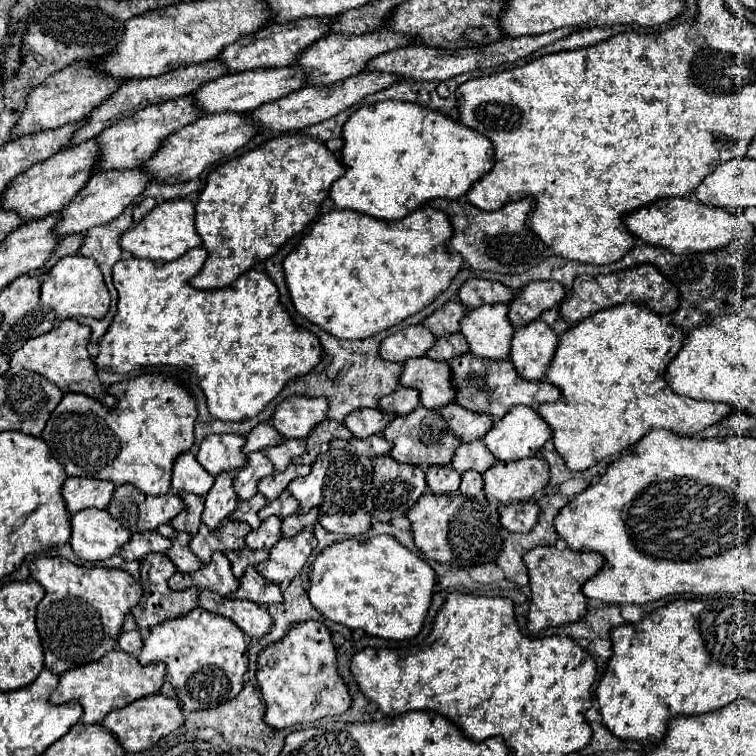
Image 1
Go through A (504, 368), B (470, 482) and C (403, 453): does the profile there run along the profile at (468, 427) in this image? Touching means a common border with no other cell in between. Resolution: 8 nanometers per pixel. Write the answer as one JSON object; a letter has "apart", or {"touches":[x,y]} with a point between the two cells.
{"A":{"touches":[475,411]},"B":"apart","C":{"touches":[450,427]}}

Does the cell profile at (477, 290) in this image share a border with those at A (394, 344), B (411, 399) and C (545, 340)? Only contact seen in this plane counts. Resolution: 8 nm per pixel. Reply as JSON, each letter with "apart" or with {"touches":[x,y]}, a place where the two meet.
{"A":"apart","B":"apart","C":"apart"}

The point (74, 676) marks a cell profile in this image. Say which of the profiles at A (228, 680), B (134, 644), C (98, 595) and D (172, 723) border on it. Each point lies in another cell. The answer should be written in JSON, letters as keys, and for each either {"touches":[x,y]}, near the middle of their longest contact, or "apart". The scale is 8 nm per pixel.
{"A":{"touches":[154,661]},"B":{"touches":[127,652]},"C":{"touches":[88,662]},"D":{"touches":[128,703]}}

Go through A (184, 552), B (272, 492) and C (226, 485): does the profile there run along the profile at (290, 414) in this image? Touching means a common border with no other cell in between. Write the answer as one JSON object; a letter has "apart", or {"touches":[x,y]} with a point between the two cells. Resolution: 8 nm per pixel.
{"A":"apart","B":"apart","C":"apart"}

